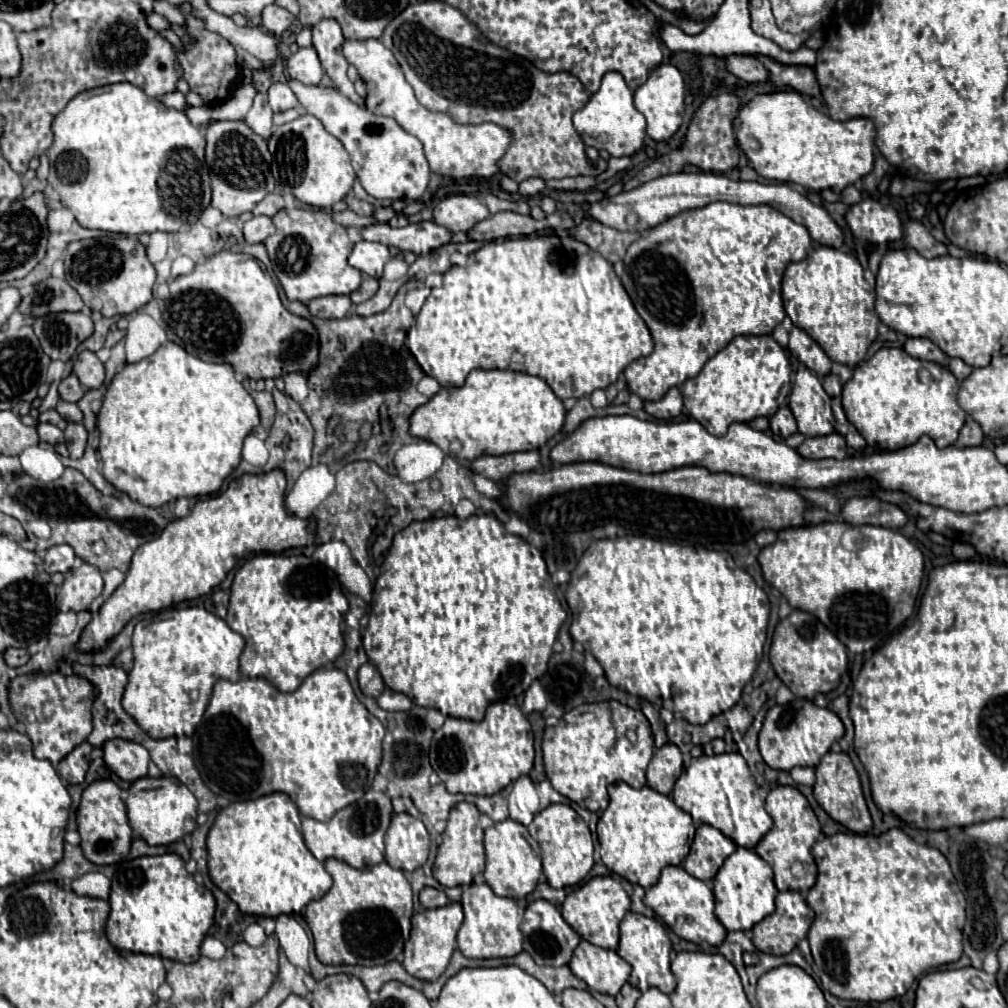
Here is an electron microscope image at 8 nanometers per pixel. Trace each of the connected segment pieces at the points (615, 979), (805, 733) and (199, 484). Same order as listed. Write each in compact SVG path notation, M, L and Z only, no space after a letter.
M584 939L574 949L568 967L576 977L586 981L590 989L606 995L620 993L632 969L616 951L596 947Z
M794 699L788 705L776 705L766 713L762 731L760 731L760 753L768 767L790 771L794 767L816 767L824 753L830 751L830 745L844 735L844 725L836 713L816 707L808 699Z
M166 341L152 357L146 357L144 361L138 363L130 363L124 365L124 369L112 379L106 395L104 395L104 405L102 411L98 415L98 429L100 429L100 461L102 461L102 475L106 477L106 481L110 481L116 489L124 491L130 495L130 499L148 505L148 507L162 507L170 501L176 501L180 497L202 497L202 495L212 495L216 491L220 491L222 483L232 475L232 471L238 467L238 463L242 461L240 451L242 451L242 443L246 439L246 435L252 433L252 429L260 423L258 417L258 409L254 399L250 397L250 393L242 387L240 381L236 381L234 377L234 369L228 363L206 363L190 353L186 353L180 345Z

